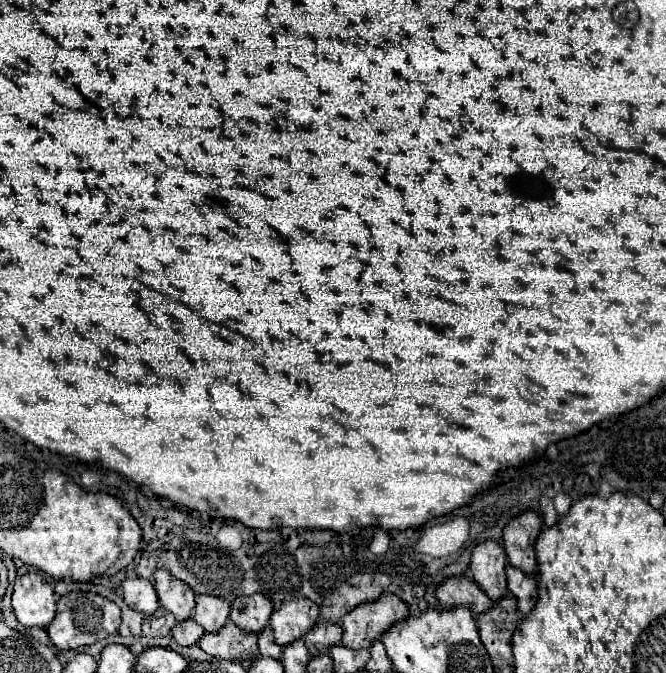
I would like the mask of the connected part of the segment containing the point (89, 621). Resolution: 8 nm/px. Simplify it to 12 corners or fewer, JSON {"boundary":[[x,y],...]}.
{"boundary":[[94,592],[58,598],[46,632],[76,650],[118,632],[120,608]]}

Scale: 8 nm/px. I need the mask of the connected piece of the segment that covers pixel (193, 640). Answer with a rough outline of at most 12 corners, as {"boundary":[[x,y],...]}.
{"boundary":[[192,618],[172,628],[172,638],[180,646],[194,646],[204,628]]}

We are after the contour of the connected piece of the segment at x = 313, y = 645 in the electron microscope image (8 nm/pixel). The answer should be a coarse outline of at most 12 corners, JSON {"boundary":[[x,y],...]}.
{"boundary":[[318,622],[304,644],[310,654],[324,654],[340,644],[342,628]]}

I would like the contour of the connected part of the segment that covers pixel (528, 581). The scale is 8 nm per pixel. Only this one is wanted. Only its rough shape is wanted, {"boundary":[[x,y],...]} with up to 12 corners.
{"boundary":[[508,564],[508,590],[518,612],[526,614],[536,602],[536,576]]}

